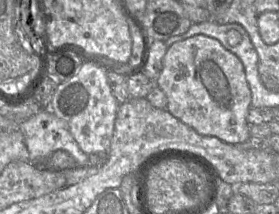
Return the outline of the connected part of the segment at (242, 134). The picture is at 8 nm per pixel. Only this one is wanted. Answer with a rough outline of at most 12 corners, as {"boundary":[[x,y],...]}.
{"boundary":[[199,34],[170,46],[157,86],[200,135],[250,139],[241,60]]}

